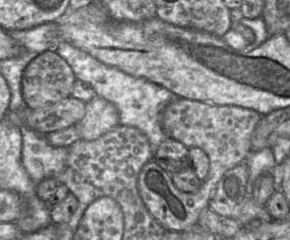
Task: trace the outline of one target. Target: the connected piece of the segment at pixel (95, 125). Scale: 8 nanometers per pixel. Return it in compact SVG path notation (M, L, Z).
M96 96L86 103L84 117L75 125L80 140L93 141L119 125L119 114L114 104Z

